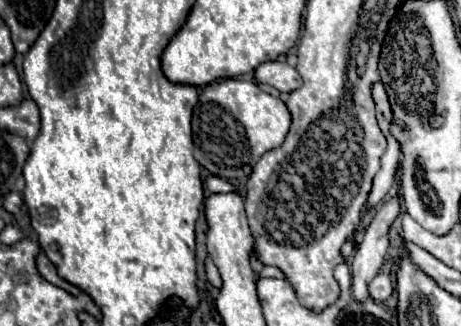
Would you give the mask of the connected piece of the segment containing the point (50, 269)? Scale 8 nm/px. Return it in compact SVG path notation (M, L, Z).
M41 253L41 255L37 255L37 269L39 269L39 273L49 281L49 283L53 283L53 285L57 285L57 287L61 287L61 289L65 289L65 291L69 291L71 295L79 295L81 293L81 289L79 287L75 287L75 285L71 285L69 281L65 281L65 279L61 279L59 277L59 273L57 273L57 267L47 259L47 255L45 253Z

